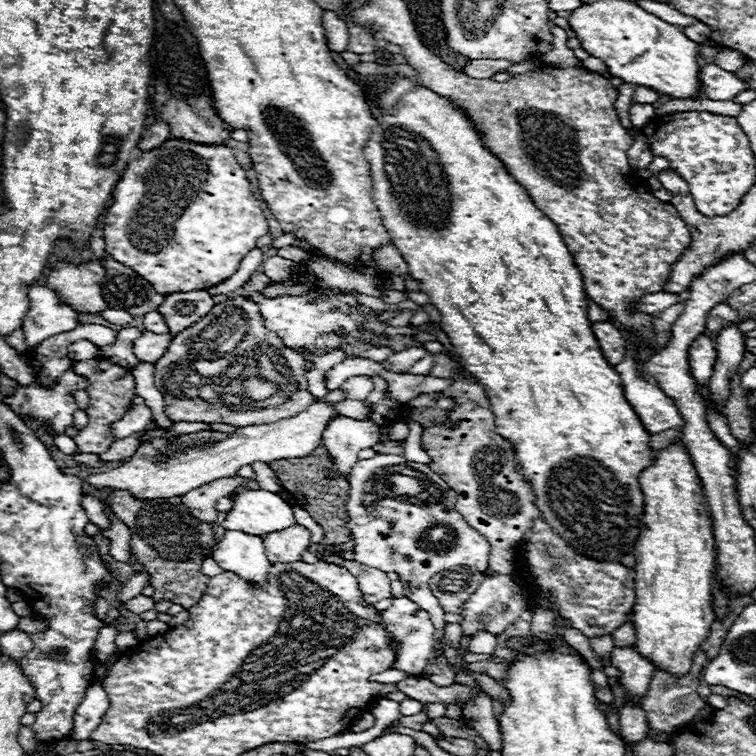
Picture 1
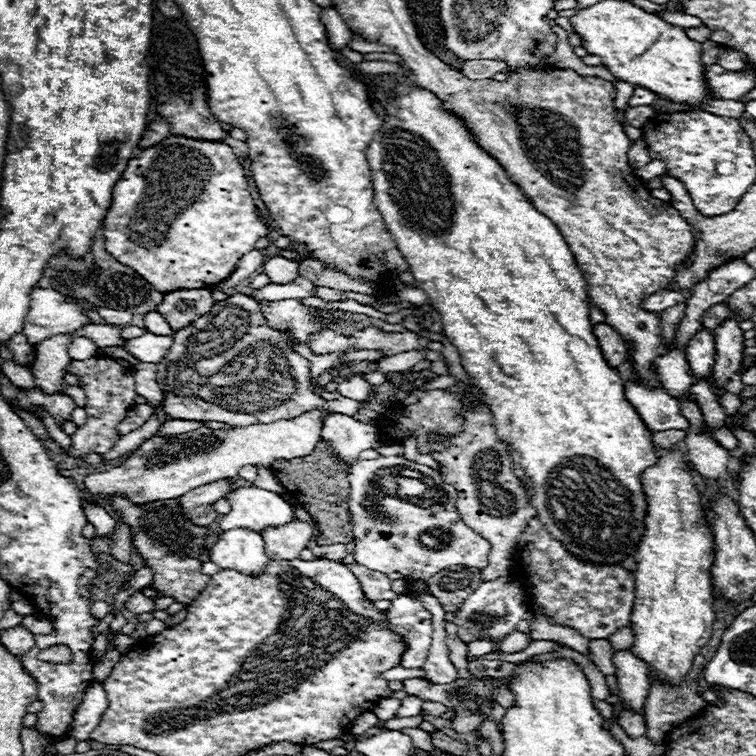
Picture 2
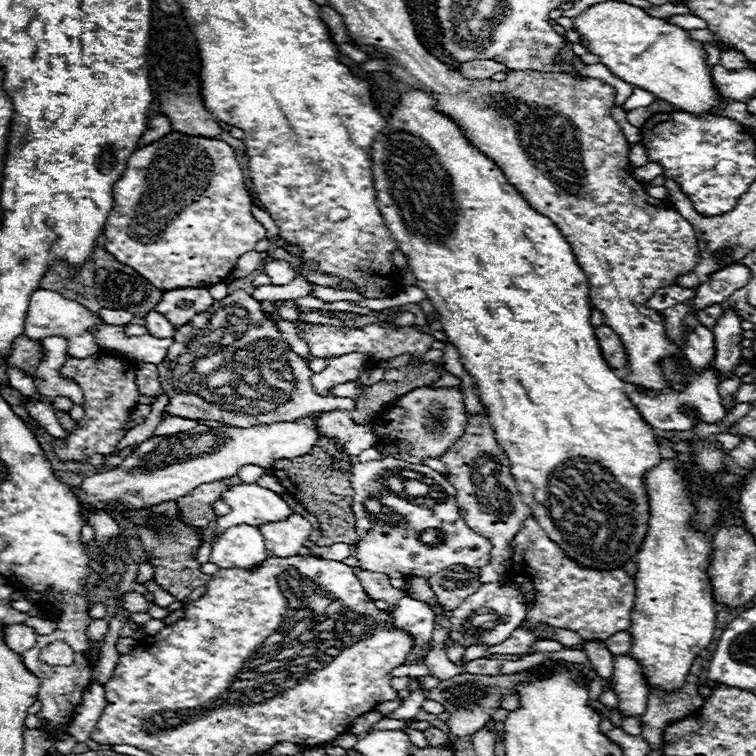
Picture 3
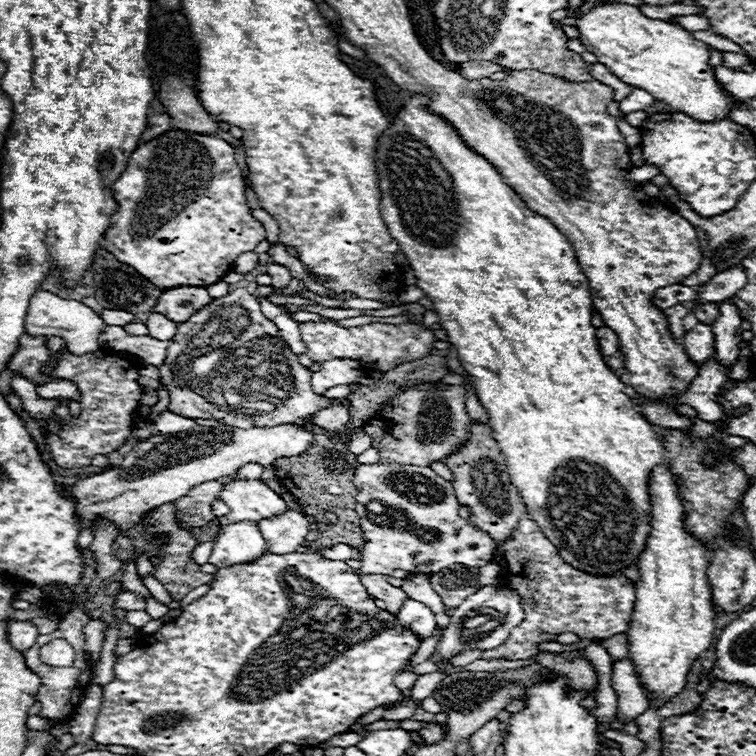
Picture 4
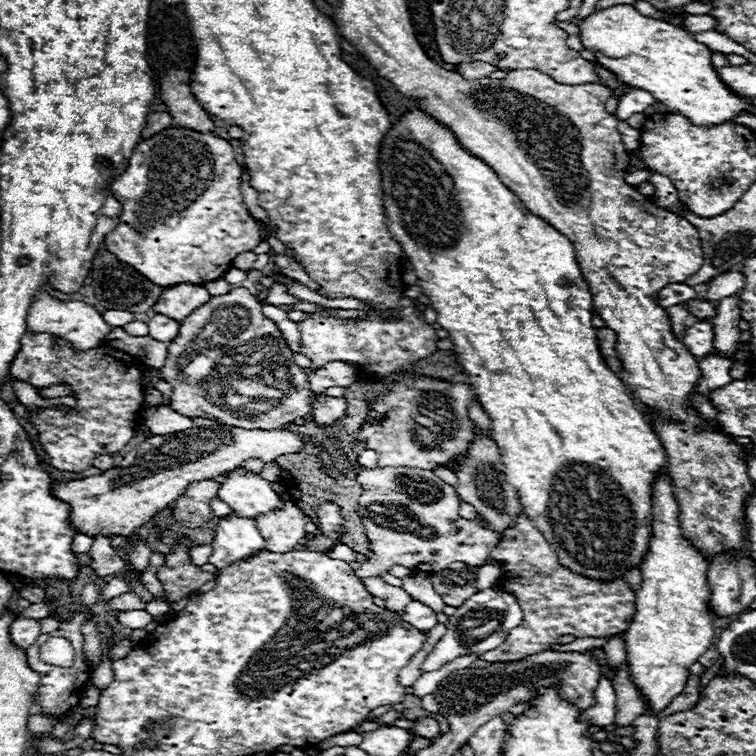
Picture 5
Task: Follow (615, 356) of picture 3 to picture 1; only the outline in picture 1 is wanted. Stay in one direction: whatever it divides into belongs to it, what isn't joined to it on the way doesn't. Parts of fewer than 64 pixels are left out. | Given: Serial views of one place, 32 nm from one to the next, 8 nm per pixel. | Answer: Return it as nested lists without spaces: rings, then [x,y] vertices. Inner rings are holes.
[[[608,320],[594,322],[592,330],[594,330],[594,336],[596,336],[596,340],[600,344],[600,350],[604,352],[606,360],[612,366],[620,364],[620,360],[626,354],[626,340],[624,340],[622,332],[612,322],[608,322]]]

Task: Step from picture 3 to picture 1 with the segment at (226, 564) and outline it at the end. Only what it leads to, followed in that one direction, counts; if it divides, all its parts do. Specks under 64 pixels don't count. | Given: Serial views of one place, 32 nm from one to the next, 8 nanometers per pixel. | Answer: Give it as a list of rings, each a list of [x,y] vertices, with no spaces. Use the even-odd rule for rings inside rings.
[[[228,530],[212,550],[212,560],[216,560],[222,570],[238,574],[252,586],[264,588],[268,584],[270,562],[264,552],[264,542],[258,536]]]

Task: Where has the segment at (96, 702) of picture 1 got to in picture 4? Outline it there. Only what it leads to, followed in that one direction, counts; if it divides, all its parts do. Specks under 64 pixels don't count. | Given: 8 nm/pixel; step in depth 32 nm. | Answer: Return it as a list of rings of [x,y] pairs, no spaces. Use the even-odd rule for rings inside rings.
[[[90,684],[84,690],[84,700],[78,704],[72,724],[70,724],[70,734],[74,736],[76,744],[82,744],[90,738],[94,730],[94,722],[100,712],[100,704],[102,704],[102,686]]]

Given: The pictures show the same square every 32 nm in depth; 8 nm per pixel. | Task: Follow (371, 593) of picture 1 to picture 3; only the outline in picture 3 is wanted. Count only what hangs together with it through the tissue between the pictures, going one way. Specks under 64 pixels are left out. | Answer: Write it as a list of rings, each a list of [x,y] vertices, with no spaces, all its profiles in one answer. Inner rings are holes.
[[[354,568],[354,572],[370,600],[386,600],[390,606],[394,606],[394,602],[400,600],[400,596],[404,596],[404,592],[392,588],[390,578],[380,572],[368,572],[362,568]]]

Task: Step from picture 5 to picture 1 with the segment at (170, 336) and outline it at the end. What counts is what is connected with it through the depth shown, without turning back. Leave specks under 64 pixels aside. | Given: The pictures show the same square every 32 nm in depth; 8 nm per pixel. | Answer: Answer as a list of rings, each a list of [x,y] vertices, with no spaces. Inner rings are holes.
[[[148,312],[146,316],[144,316],[144,328],[148,330],[148,332],[156,332],[156,334],[168,334],[168,326],[166,326],[166,322],[164,322],[164,318],[162,318],[162,314],[160,312]]]

